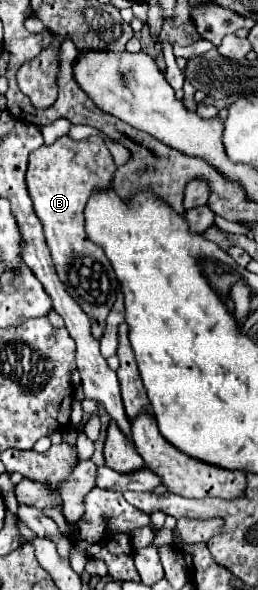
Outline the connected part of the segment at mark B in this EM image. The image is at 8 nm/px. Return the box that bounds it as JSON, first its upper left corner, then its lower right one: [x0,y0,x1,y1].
[25,135,117,339]

